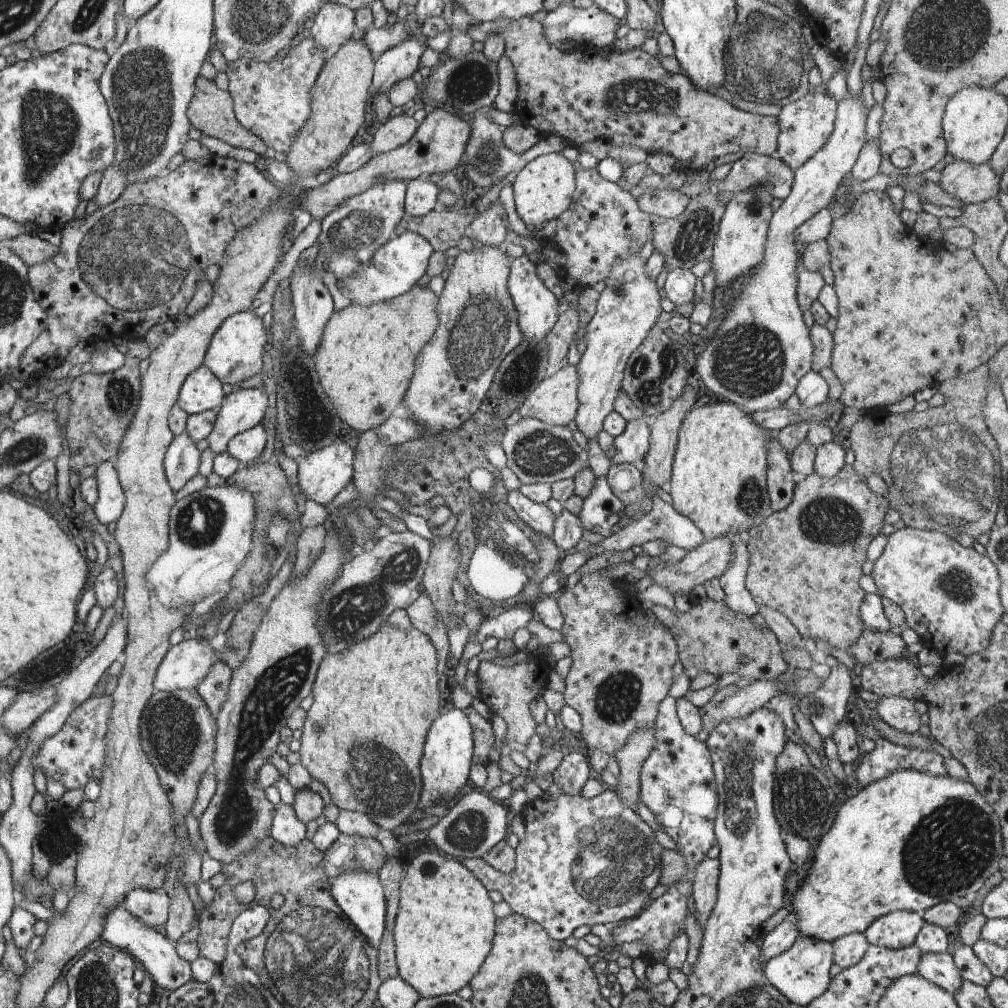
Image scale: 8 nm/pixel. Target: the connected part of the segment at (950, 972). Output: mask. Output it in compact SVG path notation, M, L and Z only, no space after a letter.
M947 951L922 953L916 973L949 993L956 992L961 985L960 973L954 964L953 956Z

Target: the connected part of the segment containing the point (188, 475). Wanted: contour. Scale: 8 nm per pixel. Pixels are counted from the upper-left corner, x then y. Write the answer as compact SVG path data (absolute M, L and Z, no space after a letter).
M186 430L176 436L167 452L166 473L171 487L177 492L198 473L200 453L196 442Z

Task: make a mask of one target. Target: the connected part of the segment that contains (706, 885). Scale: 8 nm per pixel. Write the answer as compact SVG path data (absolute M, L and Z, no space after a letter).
M719 857L701 860L695 866L693 882L695 917L704 929L717 901L717 882L719 879Z

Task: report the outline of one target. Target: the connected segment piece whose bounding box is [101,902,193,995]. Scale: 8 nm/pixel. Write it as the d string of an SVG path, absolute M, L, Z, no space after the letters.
M122 902L108 914L101 938L106 942L123 948L142 963L154 984L165 995L193 979L191 964L176 953L176 943L156 929L147 925L141 918L133 915Z

